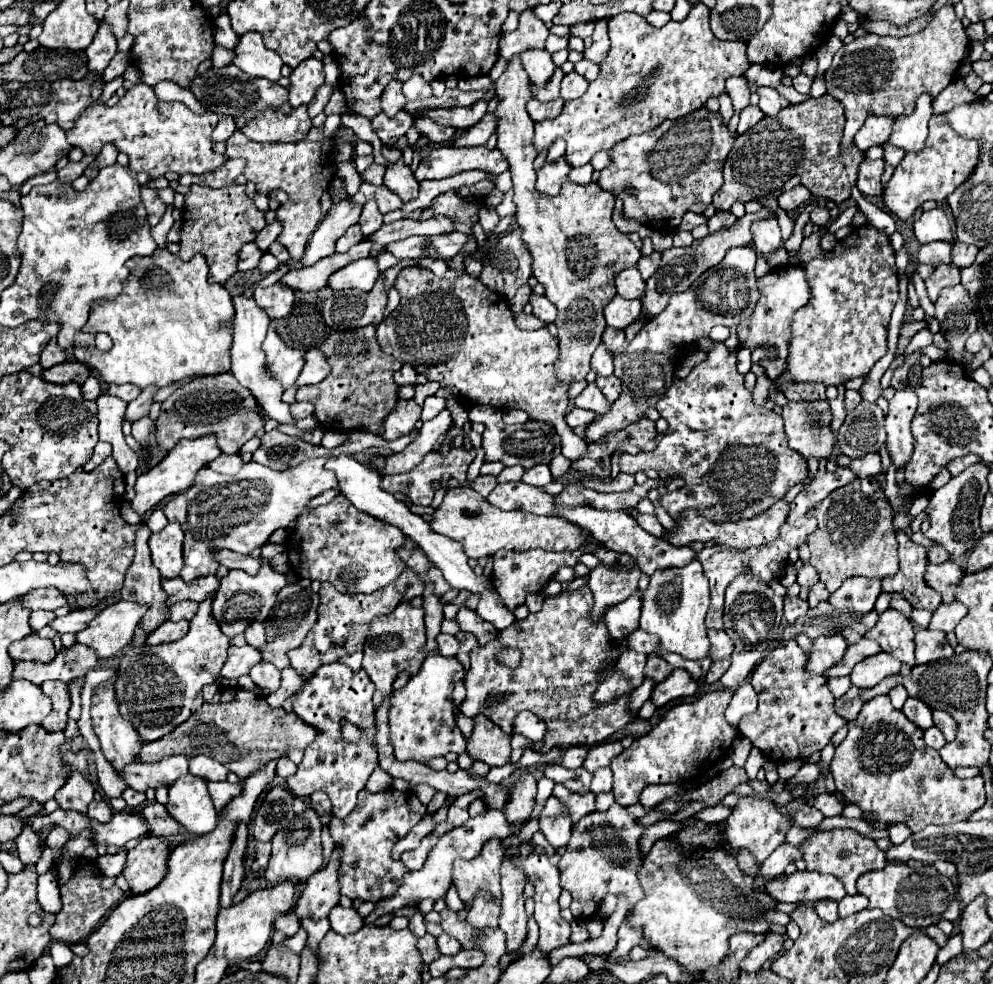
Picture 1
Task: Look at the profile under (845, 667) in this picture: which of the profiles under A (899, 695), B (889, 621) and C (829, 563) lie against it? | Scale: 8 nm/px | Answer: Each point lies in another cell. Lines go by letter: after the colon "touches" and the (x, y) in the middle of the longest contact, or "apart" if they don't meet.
A: apart
B: touches (875, 641)
C: apart

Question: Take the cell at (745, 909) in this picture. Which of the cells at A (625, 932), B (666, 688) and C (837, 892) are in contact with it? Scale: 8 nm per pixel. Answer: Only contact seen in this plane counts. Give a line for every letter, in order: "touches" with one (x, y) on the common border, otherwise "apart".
A: touches (640, 931)
B: apart
C: touches (772, 895)

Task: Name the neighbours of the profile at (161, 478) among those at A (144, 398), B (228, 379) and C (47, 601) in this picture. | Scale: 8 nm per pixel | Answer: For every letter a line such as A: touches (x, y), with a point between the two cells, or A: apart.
A: apart
B: touches (199, 437)
C: apart

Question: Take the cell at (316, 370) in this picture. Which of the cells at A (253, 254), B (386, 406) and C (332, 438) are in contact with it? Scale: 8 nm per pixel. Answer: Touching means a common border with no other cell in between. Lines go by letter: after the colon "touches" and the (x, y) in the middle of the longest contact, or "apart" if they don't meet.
A: apart
B: touches (326, 376)
C: apart

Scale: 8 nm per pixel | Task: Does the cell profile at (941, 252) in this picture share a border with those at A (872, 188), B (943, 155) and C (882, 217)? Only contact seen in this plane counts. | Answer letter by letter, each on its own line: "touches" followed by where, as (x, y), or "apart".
A: apart
B: apart
C: apart

